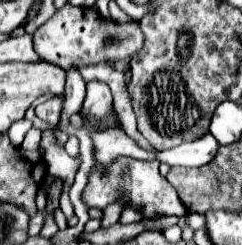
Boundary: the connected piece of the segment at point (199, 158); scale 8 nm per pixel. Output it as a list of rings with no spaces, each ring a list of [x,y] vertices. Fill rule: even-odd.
[[[207,133],[195,141],[189,141],[189,143],[183,143],[179,147],[173,147],[165,153],[157,153],[155,157],[167,165],[181,165],[181,167],[201,167],[201,165],[207,165],[215,153],[219,149],[219,143],[217,139]]]

